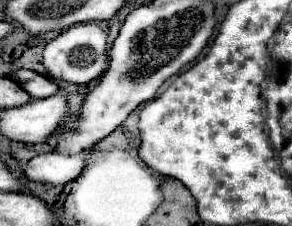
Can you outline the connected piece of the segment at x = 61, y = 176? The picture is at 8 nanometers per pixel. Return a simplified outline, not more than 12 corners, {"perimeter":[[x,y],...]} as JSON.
{"perimeter":[[49,151],[27,163],[35,183],[63,185],[85,167],[83,155]]}

